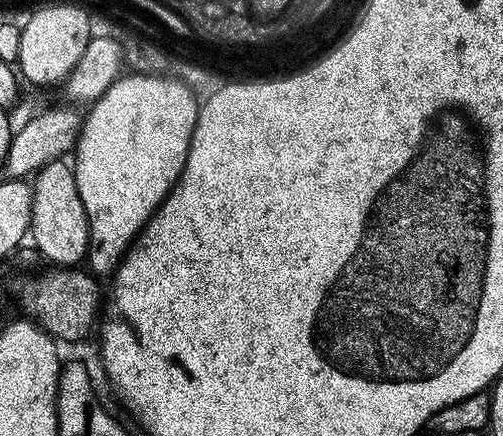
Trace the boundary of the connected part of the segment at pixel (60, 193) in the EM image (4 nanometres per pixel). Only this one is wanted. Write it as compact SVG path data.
M65 158L52 161L37 171L32 179L32 213L29 234L33 246L47 264L58 267L78 267L90 249L90 226L84 213L84 201L76 189L73 166Z

